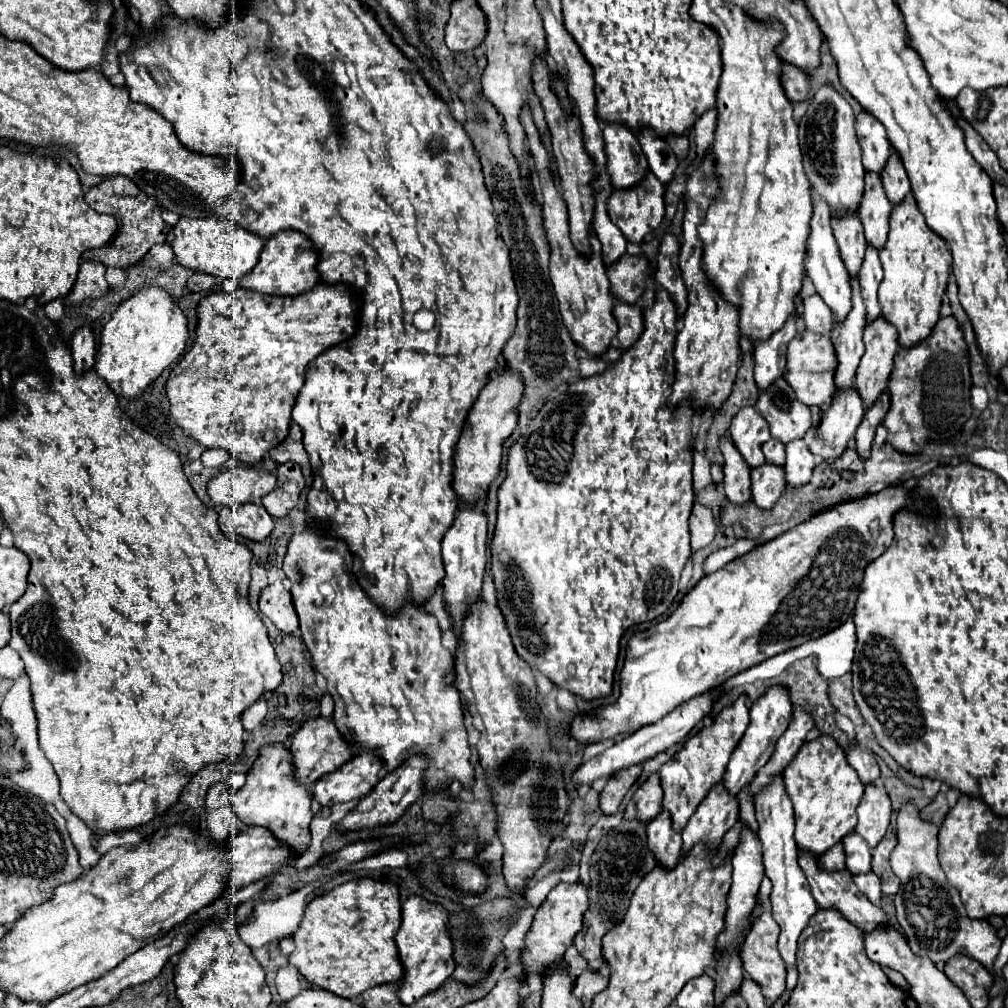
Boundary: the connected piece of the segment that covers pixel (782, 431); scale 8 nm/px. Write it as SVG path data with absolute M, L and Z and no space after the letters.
M779 378L765 390L765 394L759 396L757 408L767 420L771 436L781 444L803 438L811 428L809 408L799 402L797 396L793 396L793 390L785 382L785 378Z

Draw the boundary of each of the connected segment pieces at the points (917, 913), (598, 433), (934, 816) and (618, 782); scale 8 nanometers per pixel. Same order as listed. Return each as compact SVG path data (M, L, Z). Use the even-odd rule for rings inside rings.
M913 804L901 808L897 816L899 844L889 860L891 870L901 880L901 888L895 894L897 922L901 924L903 934L915 954L927 956L933 962L947 962L957 954L965 954L991 970L1001 948L1001 940L987 920L971 920L967 916L955 886L949 886L937 860L937 832L939 826L923 822Z
M665 290L655 292L655 304L651 310L643 310L645 330L639 340L621 354L621 358L601 374L591 378L579 378L575 384L571 382L567 394L559 394L543 404L537 418L531 420L529 432L525 432L511 448L507 458L507 478L499 486L499 508L497 508L497 526L491 542L491 570L497 586L499 608L507 618L507 628L515 646L515 652L531 666L547 676L555 686L569 690L583 700L605 698L613 690L613 674L619 656L619 640L623 632L635 624L643 624L659 618L677 596L677 584L685 562L691 556L689 546L689 516L693 508L693 454L687 450L691 440L691 418L693 410L689 404L681 404L677 410L667 406L667 398L671 394L673 376L675 376L675 360L673 360L673 344L675 344L675 304L671 302Z
M937 794L937 798L927 806L927 810L923 810L925 818L935 822L935 824L941 824L941 820L945 818L945 814L949 812L949 806L947 806L947 798L945 794Z
M629 766L629 770L619 770L617 774L613 774L613 778L609 778L599 800L603 814L611 816L617 812L623 796L633 786L633 782L639 778L639 774L641 774L641 766Z

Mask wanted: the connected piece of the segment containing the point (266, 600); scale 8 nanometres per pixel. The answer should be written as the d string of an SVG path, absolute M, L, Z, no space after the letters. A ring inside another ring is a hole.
M281 580L263 588L259 598L259 610L281 630L281 632L295 632L299 628L297 612L293 608L291 592L285 588Z

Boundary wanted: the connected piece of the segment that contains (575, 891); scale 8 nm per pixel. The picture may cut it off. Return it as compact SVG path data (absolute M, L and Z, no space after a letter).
M577 880L573 884L557 884L549 892L549 896L545 898L545 902L541 904L541 908L535 914L525 948L521 950L521 966L523 966L525 974L527 972L541 974L549 964L555 964L563 958L563 952L573 944L575 934L583 926L583 914L589 906L587 892L589 892L589 886L583 884L581 880Z

